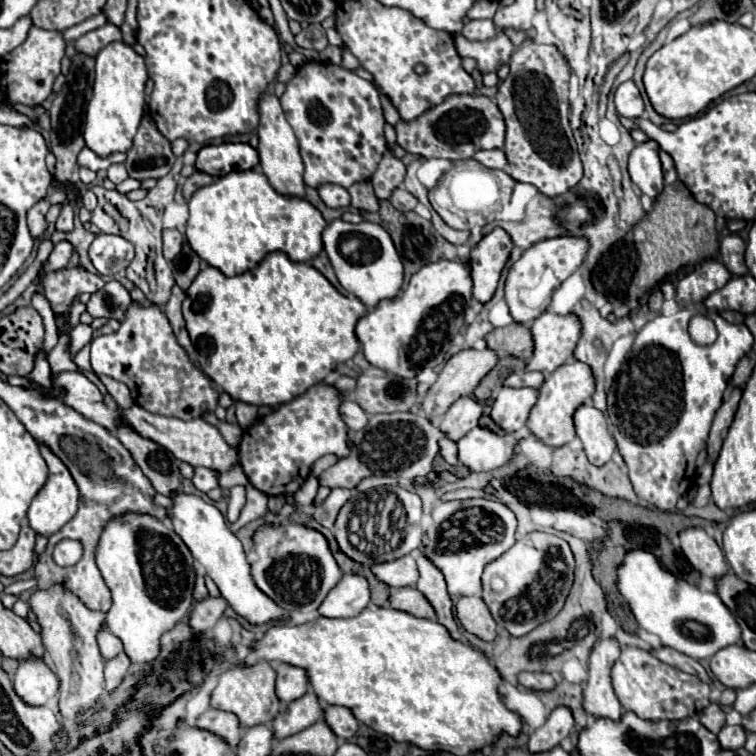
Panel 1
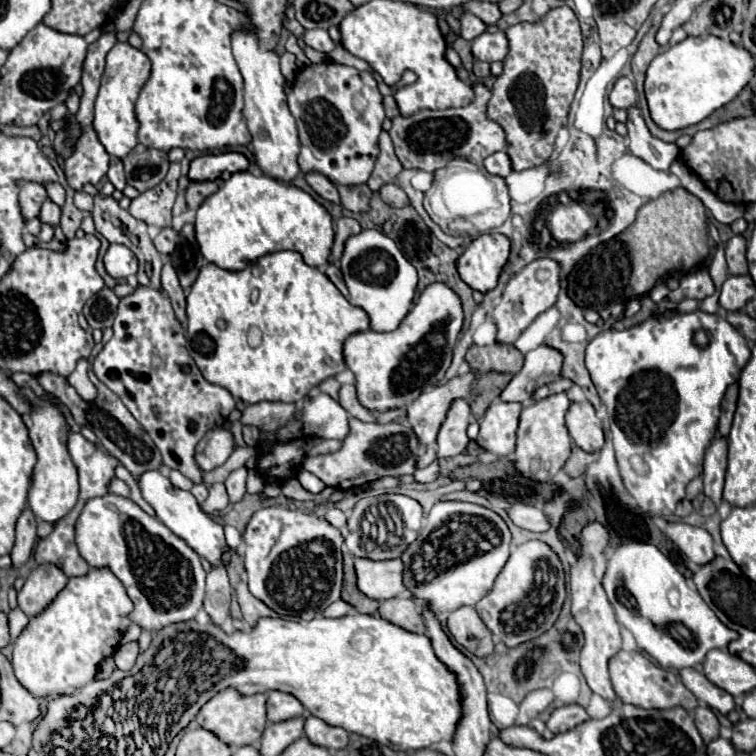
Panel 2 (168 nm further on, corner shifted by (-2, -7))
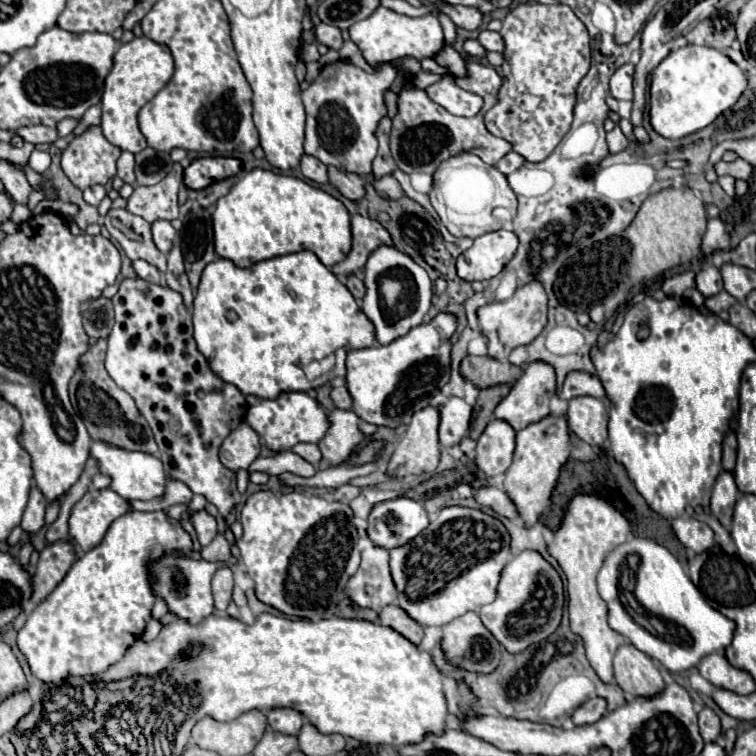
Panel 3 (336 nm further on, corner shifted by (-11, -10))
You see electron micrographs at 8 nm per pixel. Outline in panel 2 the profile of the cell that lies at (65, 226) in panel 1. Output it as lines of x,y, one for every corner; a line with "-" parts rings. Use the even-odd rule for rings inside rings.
55,181
43,183
43,187
49,191
49,193
47,193
49,199
51,199
53,203
57,203
59,207
63,207
63,203
65,203
65,189
63,189
59,183
55,183

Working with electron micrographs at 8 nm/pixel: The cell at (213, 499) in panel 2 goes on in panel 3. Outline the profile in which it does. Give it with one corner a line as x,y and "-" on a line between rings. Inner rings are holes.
200,510
192,516
186,512
184,518
188,518
192,522
200,546
208,546
214,540
214,536
216,536
216,518
210,516
206,510

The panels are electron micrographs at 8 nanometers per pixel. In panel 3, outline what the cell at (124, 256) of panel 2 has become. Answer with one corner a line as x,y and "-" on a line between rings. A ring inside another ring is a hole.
134,260
134,262
132,262
132,268
136,270
136,274
138,274
142,280
148,280
148,282
154,282
154,284
160,282
160,272
158,272
152,264
148,264
148,262
144,262
144,260

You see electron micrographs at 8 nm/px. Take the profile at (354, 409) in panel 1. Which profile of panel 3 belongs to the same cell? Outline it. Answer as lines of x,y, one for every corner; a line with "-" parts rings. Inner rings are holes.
284,392
276,400
262,400
250,406
246,412
246,422
264,438
264,444
272,452
290,450
298,442
318,444
328,432
328,410
312,396
304,392

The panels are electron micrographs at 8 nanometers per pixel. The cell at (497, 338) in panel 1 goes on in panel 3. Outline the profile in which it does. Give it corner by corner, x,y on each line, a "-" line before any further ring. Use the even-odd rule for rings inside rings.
466,356
460,364
460,374
478,388
488,388
504,382
514,382
524,370
510,362
500,362
488,356

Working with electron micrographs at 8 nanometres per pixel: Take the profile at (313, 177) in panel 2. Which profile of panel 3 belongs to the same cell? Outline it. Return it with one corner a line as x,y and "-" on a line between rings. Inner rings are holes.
304,154
300,160
300,170
308,180
318,182
318,184
328,184
328,168
318,158

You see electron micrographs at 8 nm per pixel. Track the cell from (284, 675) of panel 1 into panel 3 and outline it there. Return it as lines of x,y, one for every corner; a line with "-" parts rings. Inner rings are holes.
276,708
276,710
266,710
264,712
268,718
268,724
284,734
298,734
302,724
304,724
304,716
298,710
292,708

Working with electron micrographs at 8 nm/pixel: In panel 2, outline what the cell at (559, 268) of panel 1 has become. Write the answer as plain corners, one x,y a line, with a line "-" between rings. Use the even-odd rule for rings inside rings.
537,259
517,271
501,297
501,303
493,309
497,323
497,343
513,343
543,311
555,305
559,293
559,265
551,259

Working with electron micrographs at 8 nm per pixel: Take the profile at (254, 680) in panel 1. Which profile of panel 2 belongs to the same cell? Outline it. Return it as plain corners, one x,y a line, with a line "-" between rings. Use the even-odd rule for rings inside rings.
221,691
217,693
211,701
207,701
201,711
195,717
195,723
201,729
211,731
213,735
217,735
223,743
231,745
231,747
243,747
243,745
257,745
259,735
263,733
263,727
267,723
267,713
265,713
265,695
251,695
251,697
243,697
237,691

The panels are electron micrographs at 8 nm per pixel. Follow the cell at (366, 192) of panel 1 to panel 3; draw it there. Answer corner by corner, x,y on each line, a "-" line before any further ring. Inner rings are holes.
328,168
328,176
330,176
330,184
348,200
352,202
360,202
366,196
366,188
364,188
364,178
358,174
344,174
338,172
336,168

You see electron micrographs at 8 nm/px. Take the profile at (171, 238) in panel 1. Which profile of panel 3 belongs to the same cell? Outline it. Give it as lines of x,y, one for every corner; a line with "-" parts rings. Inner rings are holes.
156,220
156,222
152,224
154,244
156,244
158,250
164,252
164,254
168,254
168,250
172,250
172,242
174,242
176,234
178,234
178,232
176,232
176,230
172,228
172,224
166,222
166,220

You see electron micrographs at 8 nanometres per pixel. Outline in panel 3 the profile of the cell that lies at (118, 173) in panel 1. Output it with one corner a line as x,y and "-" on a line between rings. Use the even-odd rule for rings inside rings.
122,152
122,156
118,158
118,176
126,182
126,184
136,184
134,178
134,156
130,152

